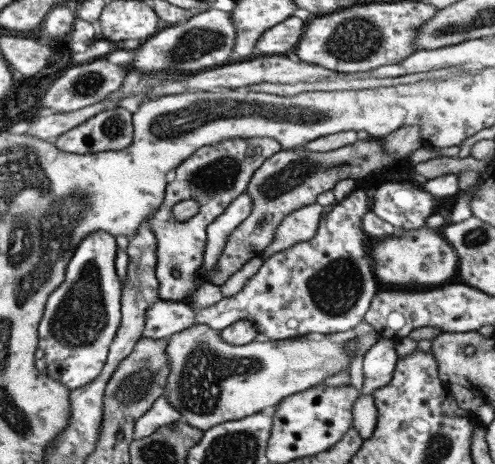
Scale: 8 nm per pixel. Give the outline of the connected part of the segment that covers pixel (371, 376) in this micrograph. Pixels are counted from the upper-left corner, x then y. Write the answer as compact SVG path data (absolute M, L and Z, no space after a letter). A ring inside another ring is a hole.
M378 338L377 342L367 348L362 358L363 394L373 394L383 388L392 377L396 363L394 339Z

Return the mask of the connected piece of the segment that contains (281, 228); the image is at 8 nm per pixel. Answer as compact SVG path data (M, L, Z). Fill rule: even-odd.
M316 202L288 212L275 227L271 242L262 250L262 261L280 250L287 250L294 244L313 237L321 213L322 206Z

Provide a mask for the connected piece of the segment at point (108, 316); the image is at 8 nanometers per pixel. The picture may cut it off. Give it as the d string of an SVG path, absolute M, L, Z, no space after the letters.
M98 230L84 236L75 247L65 268L63 282L44 304L41 320L38 322L37 344L43 350L44 374L73 390L91 382L102 371L109 345L120 323L120 288L114 268L116 253L115 239L108 232Z

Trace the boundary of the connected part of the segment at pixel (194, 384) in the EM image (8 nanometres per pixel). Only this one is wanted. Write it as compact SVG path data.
M199 323L176 332L166 341L165 350L170 371L163 395L167 397L168 403L179 412L181 421L200 431L225 421L239 420L260 412L267 406L275 407L285 396L318 385L340 370L349 371L349 364L351 364L350 356L344 349L344 342L348 342L353 337L350 330L327 335L301 335L271 342L251 341L239 346L223 342L218 334L219 331Z

